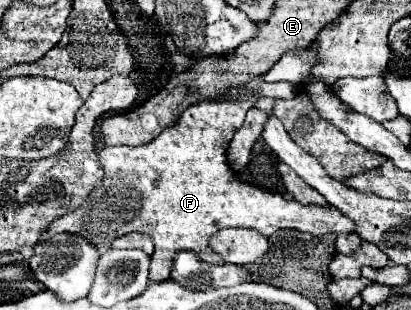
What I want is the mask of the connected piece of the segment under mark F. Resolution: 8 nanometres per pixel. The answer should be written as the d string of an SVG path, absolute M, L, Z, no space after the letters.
M277 82L277 84L259 84L255 88L255 94L245 100L223 100L223 102L199 102L191 108L187 108L175 126L163 130L153 142L143 146L109 146L99 152L99 162L105 168L103 180L95 184L89 198L81 202L81 206L65 216L55 218L47 230L43 230L43 238L49 238L57 232L67 234L79 234L81 238L87 238L93 246L109 246L115 238L141 232L147 234L153 244L153 266L149 272L151 282L163 282L169 278L173 258L181 250L195 252L203 262L209 264L223 264L221 256L211 252L209 238L223 230L223 228L253 228L265 236L271 236L273 232L281 228L309 232L313 236L321 236L327 232L335 234L351 234L355 232L355 222L341 214L333 206L315 206L315 204L301 204L297 200L285 200L279 192L267 192L255 186L249 186L237 178L237 174L227 166L225 150L235 134L235 130L243 124L245 112L255 106L257 98L271 96L271 98L293 98L297 94L297 88L291 82Z

